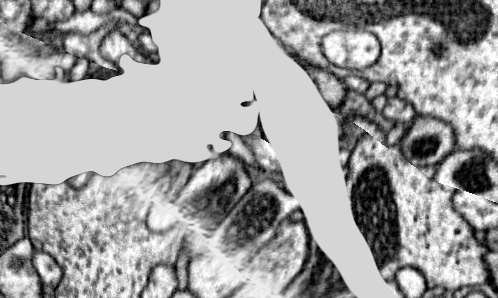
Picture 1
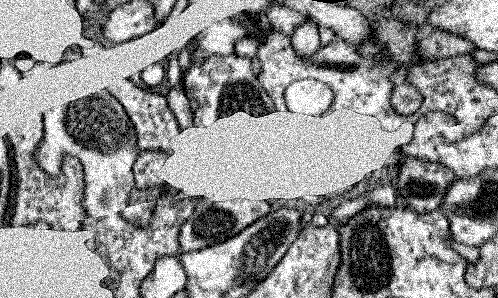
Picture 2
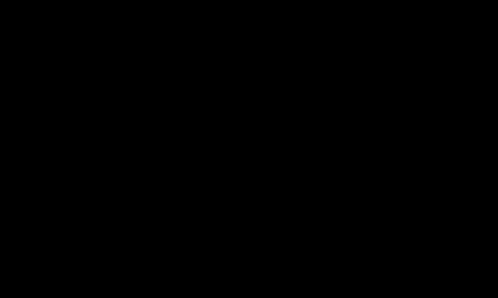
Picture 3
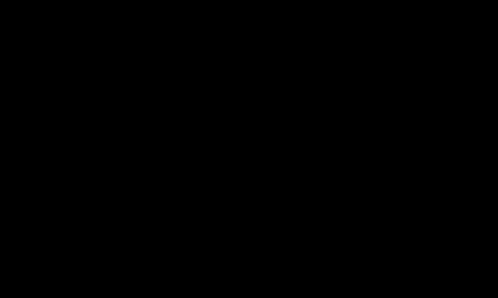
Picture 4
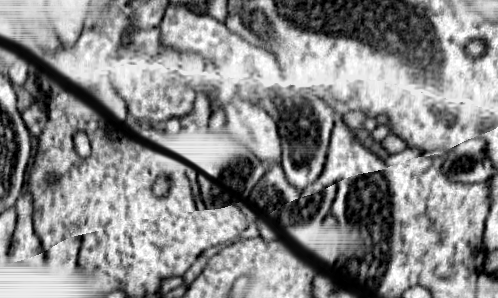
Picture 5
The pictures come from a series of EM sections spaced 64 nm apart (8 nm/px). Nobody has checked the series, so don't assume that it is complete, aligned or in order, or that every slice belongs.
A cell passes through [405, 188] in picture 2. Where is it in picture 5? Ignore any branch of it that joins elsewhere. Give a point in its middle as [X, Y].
[468, 163]

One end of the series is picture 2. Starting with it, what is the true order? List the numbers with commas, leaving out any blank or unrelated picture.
2, 1, 5

